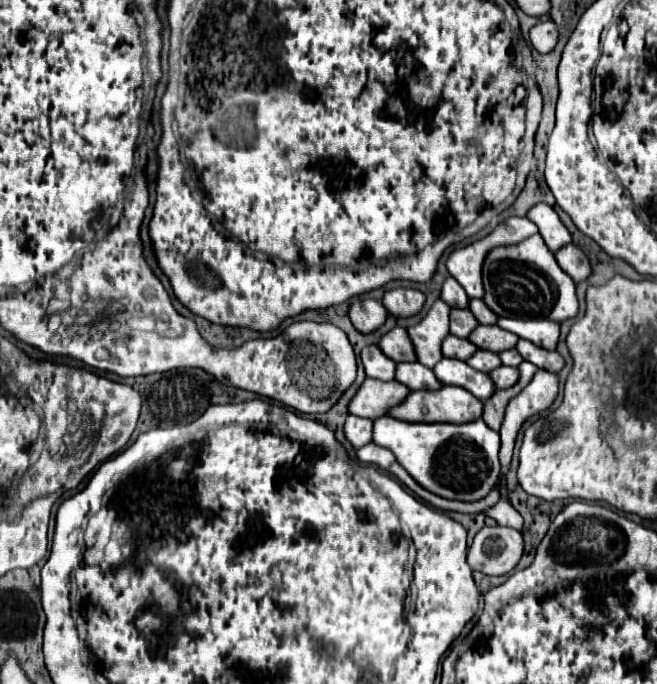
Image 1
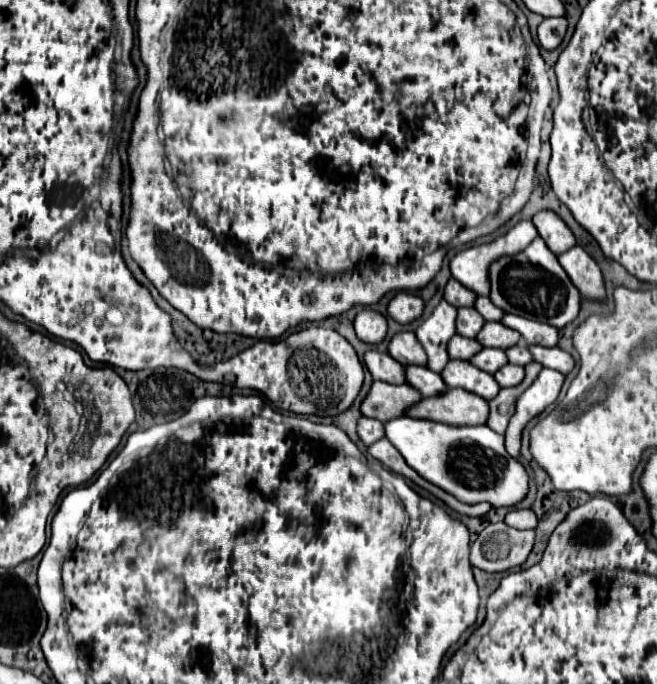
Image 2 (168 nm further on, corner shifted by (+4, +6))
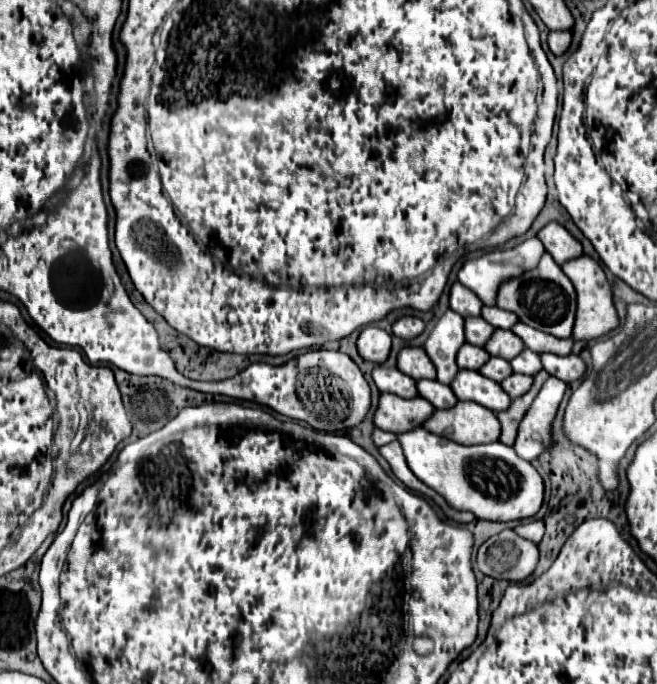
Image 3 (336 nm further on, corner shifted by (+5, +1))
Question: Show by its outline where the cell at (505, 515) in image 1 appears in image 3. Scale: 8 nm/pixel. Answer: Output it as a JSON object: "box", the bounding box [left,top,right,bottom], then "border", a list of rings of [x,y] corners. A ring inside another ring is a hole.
{"box":[516,520,544,544],"border":[[[538,520],[538,522],[522,524],[522,526],[516,528],[516,532],[518,532],[522,538],[526,538],[526,540],[530,540],[530,542],[534,542],[534,544],[540,544],[540,540],[542,540],[542,536],[544,536],[544,522]]]}

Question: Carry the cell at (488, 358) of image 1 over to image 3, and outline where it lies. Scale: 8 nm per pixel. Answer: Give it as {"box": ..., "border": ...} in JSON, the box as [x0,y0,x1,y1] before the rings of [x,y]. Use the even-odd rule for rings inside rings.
{"box":[480,358,514,382],"border":[[[490,358],[480,372],[482,372],[486,378],[492,378],[494,382],[502,382],[502,380],[508,378],[514,370],[512,370],[512,366],[510,366],[508,360],[504,360],[504,358]]]}

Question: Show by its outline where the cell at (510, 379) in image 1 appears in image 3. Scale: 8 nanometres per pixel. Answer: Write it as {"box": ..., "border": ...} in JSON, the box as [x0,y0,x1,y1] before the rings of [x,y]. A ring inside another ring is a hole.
{"box":[502,374,532,400],"border":[[[512,374],[510,378],[506,378],[502,382],[502,388],[504,392],[514,400],[514,398],[520,398],[522,394],[526,394],[532,386],[532,376],[526,376],[526,374]]]}

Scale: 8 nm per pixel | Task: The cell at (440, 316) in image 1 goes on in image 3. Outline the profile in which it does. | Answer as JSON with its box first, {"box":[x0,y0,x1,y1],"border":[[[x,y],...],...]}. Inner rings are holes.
{"box":[424,310,466,384],"border":[[[448,310],[438,324],[434,326],[432,334],[428,336],[424,350],[436,366],[438,382],[450,384],[458,374],[456,354],[460,346],[466,342],[464,338],[464,318],[454,310]]]}

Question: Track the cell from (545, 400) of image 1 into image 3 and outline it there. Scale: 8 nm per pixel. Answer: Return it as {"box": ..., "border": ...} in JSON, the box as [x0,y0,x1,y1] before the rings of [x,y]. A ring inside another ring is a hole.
{"box":[514,376,566,462],"border":[[[550,376],[544,382],[542,390],[538,392],[536,400],[532,402],[530,410],[526,412],[514,444],[514,450],[524,460],[534,462],[540,454],[544,454],[544,450],[550,450],[554,446],[552,422],[556,418],[564,392],[566,392],[566,384]]]}

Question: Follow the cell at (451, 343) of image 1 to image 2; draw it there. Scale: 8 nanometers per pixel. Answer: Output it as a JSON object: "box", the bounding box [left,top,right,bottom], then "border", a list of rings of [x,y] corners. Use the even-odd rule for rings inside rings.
{"box":[447,335,483,359],"border":[[[453,335],[447,343],[447,353],[451,359],[471,359],[483,347],[475,339],[467,339],[461,335]]]}

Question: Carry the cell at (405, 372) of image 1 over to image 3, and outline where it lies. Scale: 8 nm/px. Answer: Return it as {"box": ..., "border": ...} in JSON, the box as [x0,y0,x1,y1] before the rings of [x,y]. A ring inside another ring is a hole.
{"box":[418,380,458,410],"border":[[[420,380],[418,392],[420,392],[422,398],[432,402],[432,406],[438,408],[438,410],[452,408],[458,402],[458,398],[452,394],[452,388],[446,386],[446,384],[440,384],[438,380]]]}

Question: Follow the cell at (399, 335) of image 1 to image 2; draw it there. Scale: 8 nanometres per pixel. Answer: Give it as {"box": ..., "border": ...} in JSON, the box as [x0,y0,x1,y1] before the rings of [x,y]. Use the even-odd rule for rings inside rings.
{"box":[389,331,427,365],"border":[[[411,331],[395,333],[389,341],[389,355],[399,361],[401,365],[425,365],[427,357],[423,353],[423,347],[419,345],[417,337]]]}

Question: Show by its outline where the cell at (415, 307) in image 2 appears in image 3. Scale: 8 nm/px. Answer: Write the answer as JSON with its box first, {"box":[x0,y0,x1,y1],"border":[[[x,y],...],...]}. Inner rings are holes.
{"box":[392,316,424,340],"border":[[[404,316],[400,318],[394,326],[392,326],[392,332],[398,336],[398,338],[404,338],[404,340],[412,340],[416,336],[420,336],[424,332],[424,322],[420,318],[414,318],[414,316]]]}

